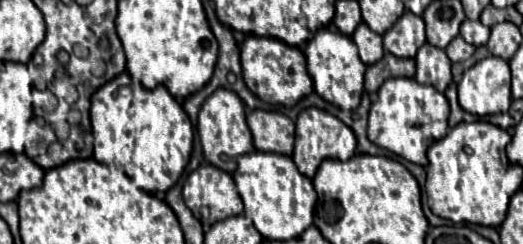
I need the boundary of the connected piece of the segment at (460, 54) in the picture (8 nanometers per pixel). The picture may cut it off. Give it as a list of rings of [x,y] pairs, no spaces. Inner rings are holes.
[[[455,37],[447,47],[445,47],[445,53],[447,53],[447,57],[455,63],[455,61],[465,61],[465,59],[469,59],[471,55],[473,55],[473,51],[475,51],[475,45],[469,45],[467,41],[463,41],[463,37]]]

